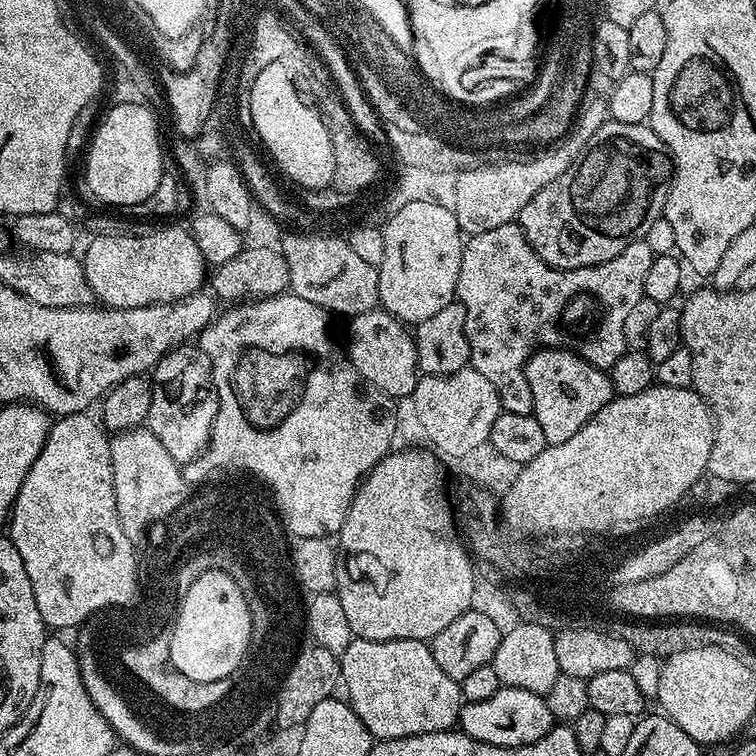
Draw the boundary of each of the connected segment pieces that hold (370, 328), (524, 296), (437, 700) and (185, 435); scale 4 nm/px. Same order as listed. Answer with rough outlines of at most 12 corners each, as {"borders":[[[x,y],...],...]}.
{"borders":[[[383,310],[347,321],[348,360],[378,390],[411,397],[413,333]],[[519,223],[467,237],[470,366],[532,415],[524,366],[550,270]],[[354,638],[349,706],[376,740],[457,727],[460,681],[423,640]],[[172,348],[150,373],[146,427],[181,466],[218,414],[210,358]]]}

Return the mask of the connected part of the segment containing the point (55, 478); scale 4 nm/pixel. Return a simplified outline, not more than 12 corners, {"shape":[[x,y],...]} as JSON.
{"shape":[[59,417],[10,538],[52,628],[132,592],[110,436]]}

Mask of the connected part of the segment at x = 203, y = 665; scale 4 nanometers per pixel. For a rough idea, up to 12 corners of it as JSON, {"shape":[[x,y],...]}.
{"shape":[[226,572],[186,591],[172,666],[194,682],[230,675],[251,640],[251,611]]}

